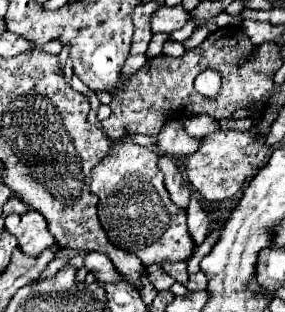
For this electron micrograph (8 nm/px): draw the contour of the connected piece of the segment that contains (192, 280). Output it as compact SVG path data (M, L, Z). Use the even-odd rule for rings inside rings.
M200 270L198 274L194 274L194 276L190 276L188 278L188 282L184 284L188 290L206 290L206 284L208 284L208 280L206 280L206 274Z

